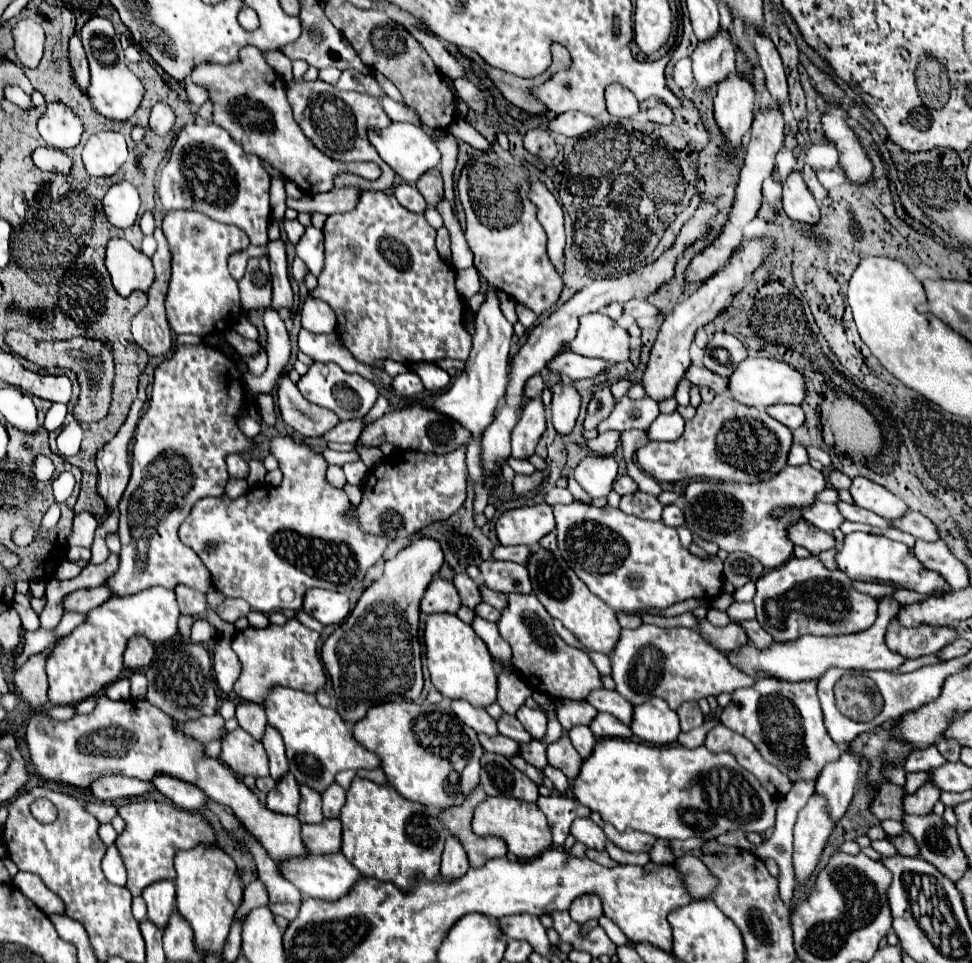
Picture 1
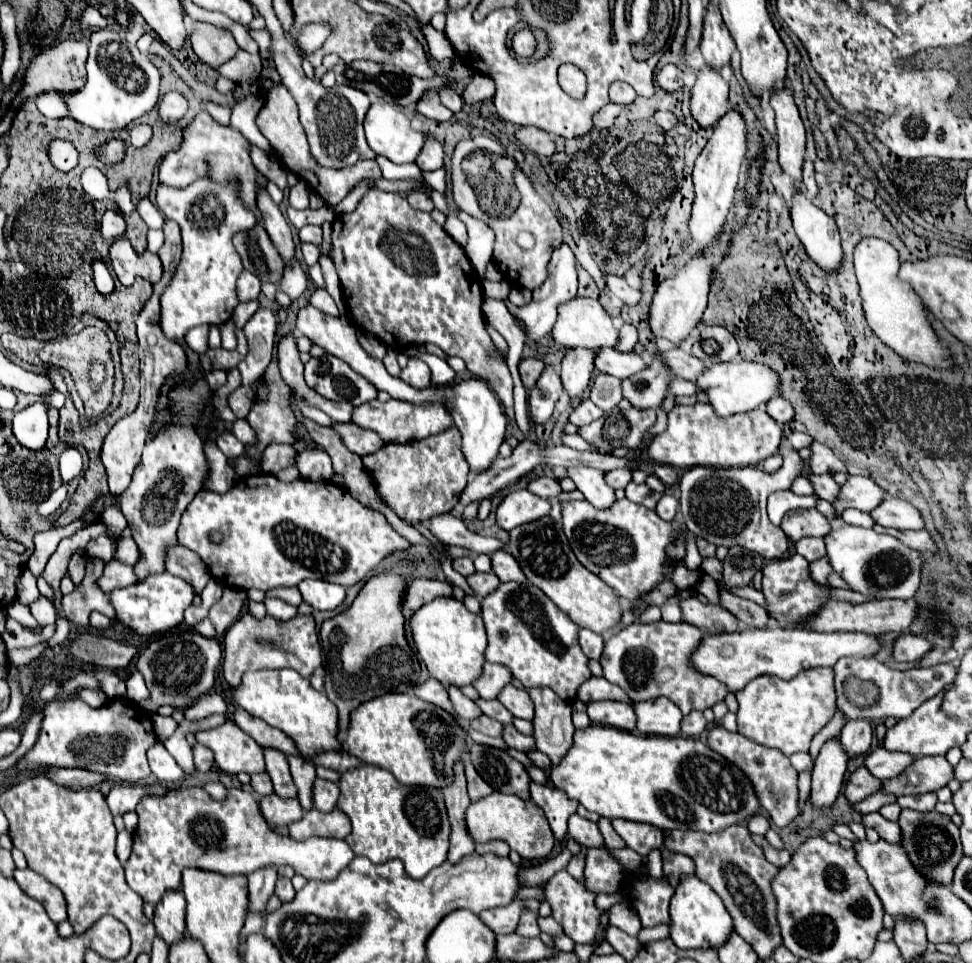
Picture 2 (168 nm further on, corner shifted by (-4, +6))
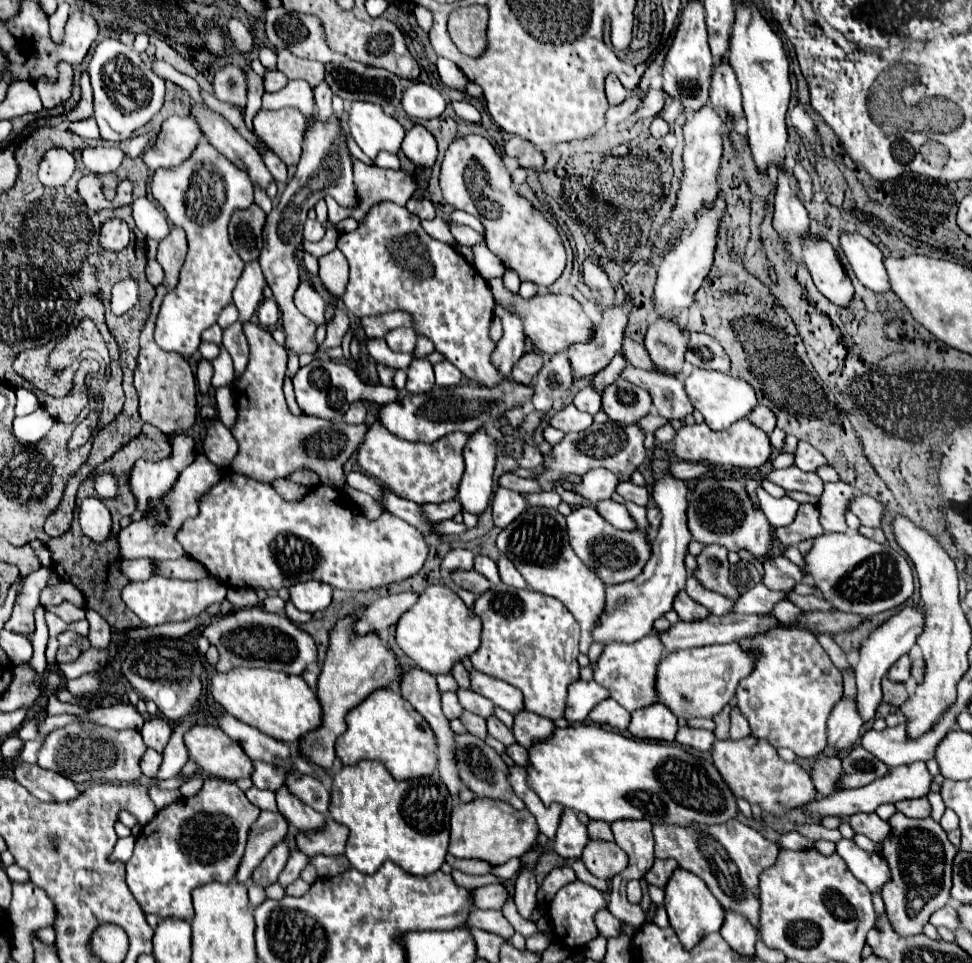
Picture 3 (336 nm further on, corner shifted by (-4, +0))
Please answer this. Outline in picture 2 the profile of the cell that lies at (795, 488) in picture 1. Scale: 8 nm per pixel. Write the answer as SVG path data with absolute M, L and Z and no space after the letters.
M780 446L784 464L780 470L768 474L762 468L690 468L680 478L680 518L686 528L716 546L744 546L762 554L766 560L778 560L788 550L788 536L780 526L774 526L766 514L766 498L776 490L786 490L806 472L806 462L794 448Z

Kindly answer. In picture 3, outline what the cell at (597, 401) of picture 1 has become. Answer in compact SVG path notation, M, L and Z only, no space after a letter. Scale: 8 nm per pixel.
M572 404L562 408L550 418L550 426L562 430L562 432L580 432L592 424L592 416L586 412L576 410Z

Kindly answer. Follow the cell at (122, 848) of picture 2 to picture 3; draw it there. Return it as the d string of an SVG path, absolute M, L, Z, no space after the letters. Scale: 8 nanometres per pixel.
M128 836L128 838L120 838L116 842L116 848L114 848L114 856L122 862L126 862L130 856L132 856L132 850L134 850L134 836Z

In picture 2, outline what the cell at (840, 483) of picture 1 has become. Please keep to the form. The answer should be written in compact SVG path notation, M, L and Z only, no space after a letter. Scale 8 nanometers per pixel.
M814 442L810 448L812 448L812 458L808 460L808 464L814 474L834 474L834 472L848 474L844 462L840 458L836 458L828 446Z

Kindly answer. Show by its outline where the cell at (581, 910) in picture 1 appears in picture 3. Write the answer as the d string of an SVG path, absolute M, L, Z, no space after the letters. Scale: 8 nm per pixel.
M588 840L584 846L582 862L594 876L610 880L628 866L628 854L616 842Z

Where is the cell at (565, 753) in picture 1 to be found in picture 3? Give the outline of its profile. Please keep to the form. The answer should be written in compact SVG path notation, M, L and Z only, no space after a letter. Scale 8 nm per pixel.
M520 710L514 716L512 734L514 734L516 742L522 744L524 748L530 748L534 744L534 740L548 738L548 734L552 734L552 732L554 732L554 726L550 720L544 720L542 716L536 716L528 710Z

